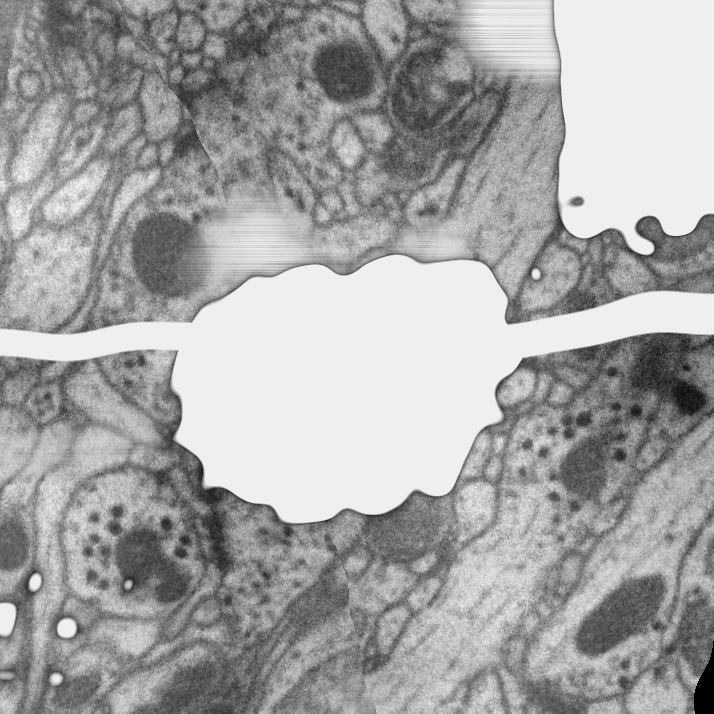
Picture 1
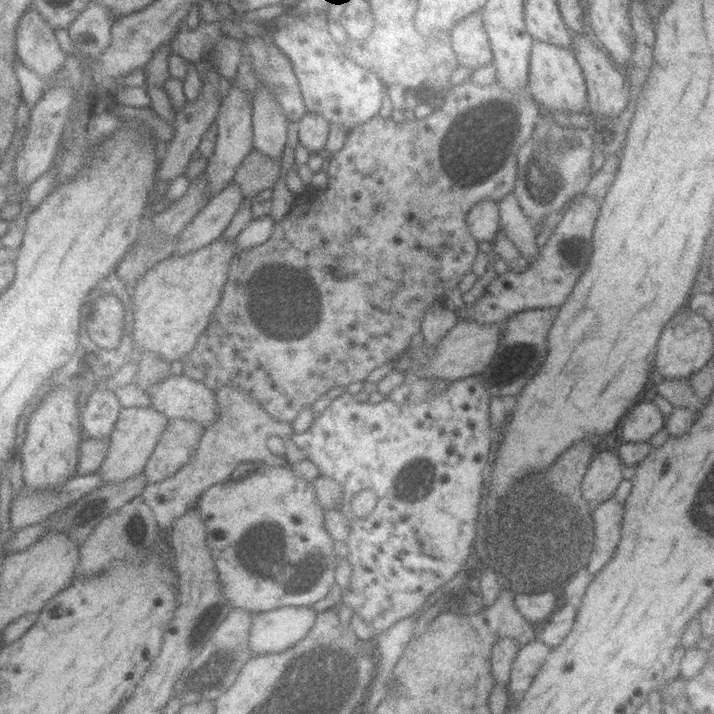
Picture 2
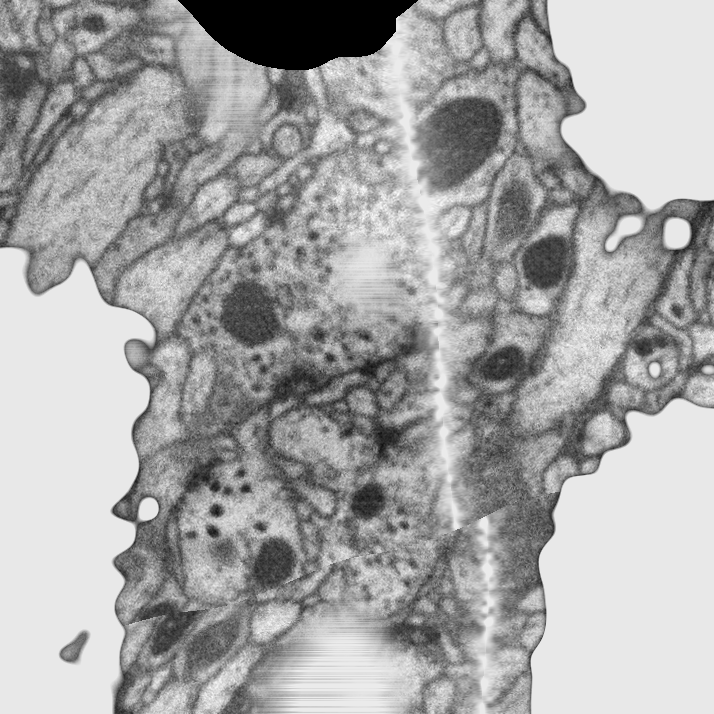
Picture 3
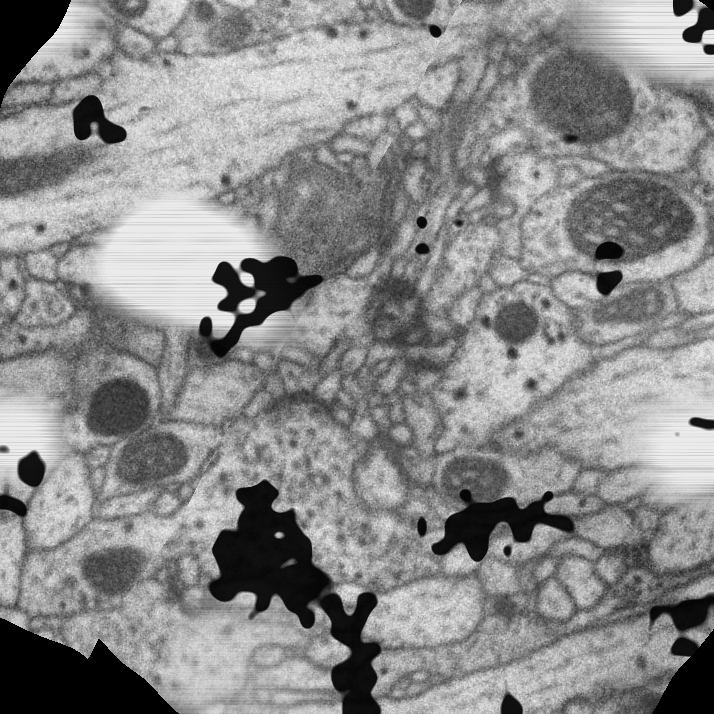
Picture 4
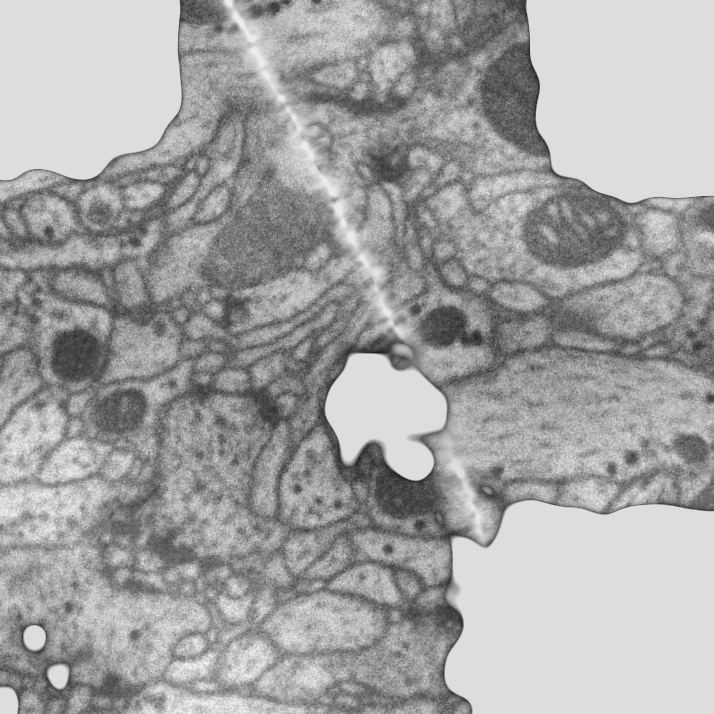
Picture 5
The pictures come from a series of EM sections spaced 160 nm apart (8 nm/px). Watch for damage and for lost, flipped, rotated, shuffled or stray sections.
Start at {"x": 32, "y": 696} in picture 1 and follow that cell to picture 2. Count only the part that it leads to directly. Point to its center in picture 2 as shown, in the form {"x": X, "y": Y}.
{"x": 240, "y": 435}

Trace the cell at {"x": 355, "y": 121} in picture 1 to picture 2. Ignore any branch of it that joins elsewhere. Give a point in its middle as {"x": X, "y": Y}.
{"x": 520, "y": 230}

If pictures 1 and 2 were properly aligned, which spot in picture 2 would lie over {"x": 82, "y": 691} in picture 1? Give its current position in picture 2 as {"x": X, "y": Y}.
{"x": 197, "y": 687}

